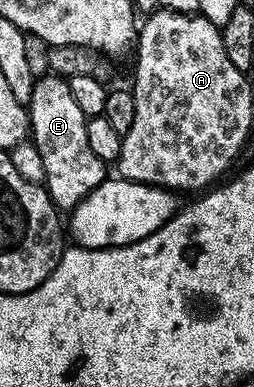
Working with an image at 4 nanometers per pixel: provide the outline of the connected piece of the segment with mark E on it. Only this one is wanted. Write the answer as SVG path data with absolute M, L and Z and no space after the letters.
M53 74L39 77L26 109L31 143L35 144L38 154L42 154L44 184L48 197L57 209L71 210L78 207L79 203L106 179L106 164L98 158L98 154L90 150L90 142L86 142L88 120L82 114L78 102L74 102L68 80Z

